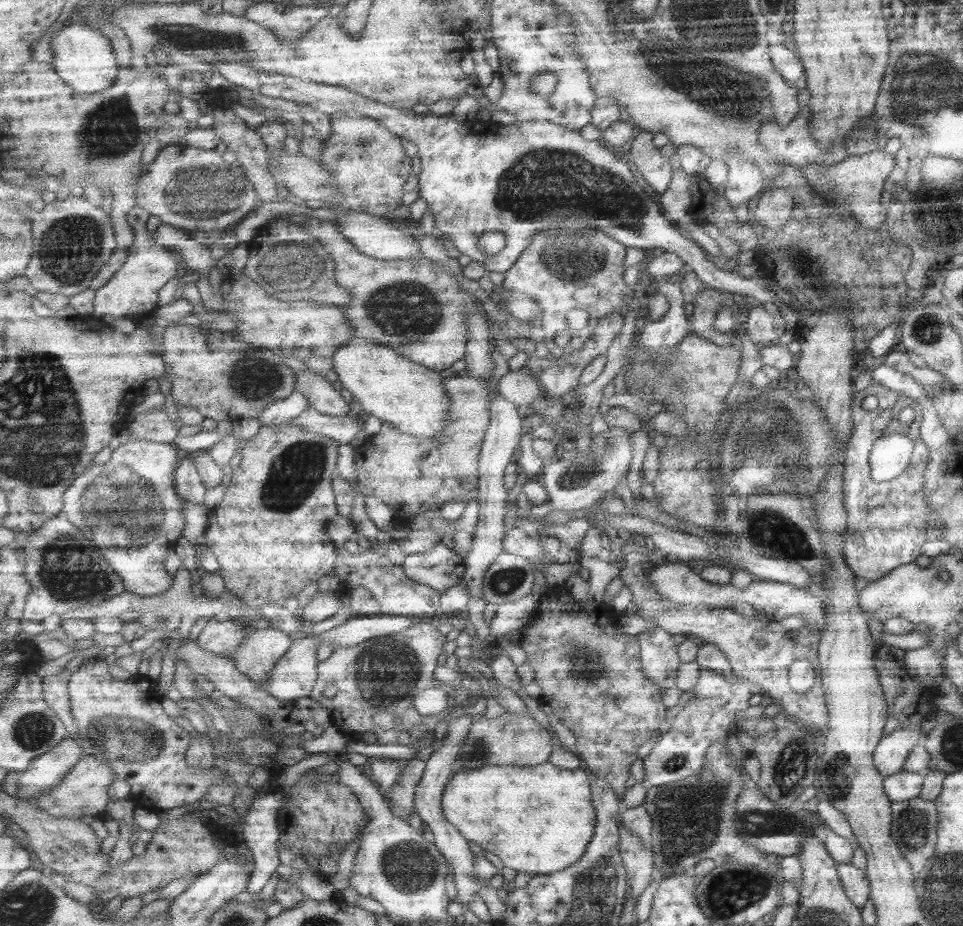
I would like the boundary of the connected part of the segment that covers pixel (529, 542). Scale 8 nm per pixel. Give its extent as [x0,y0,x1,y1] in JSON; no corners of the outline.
[503,528,555,564]

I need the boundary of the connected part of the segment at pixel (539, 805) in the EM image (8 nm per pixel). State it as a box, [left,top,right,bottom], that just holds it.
[443,762,597,876]

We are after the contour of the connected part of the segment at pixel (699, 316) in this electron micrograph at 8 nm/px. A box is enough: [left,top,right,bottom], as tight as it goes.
[691,288,737,346]

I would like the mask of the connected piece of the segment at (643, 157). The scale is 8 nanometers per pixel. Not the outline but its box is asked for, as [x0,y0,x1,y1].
[631,132,675,194]

